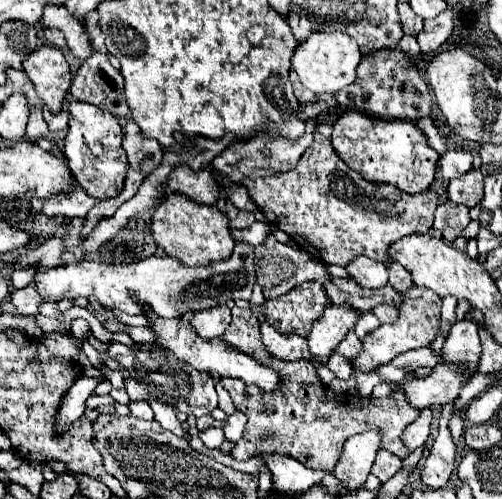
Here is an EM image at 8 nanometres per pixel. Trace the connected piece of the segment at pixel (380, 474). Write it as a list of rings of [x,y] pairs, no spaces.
[[[380,449],[378,455],[376,455],[376,461],[374,461],[374,465],[372,465],[372,473],[374,473],[382,483],[386,483],[400,467],[402,467],[402,461],[400,461],[394,453],[390,453],[390,451],[386,451],[386,449]]]

